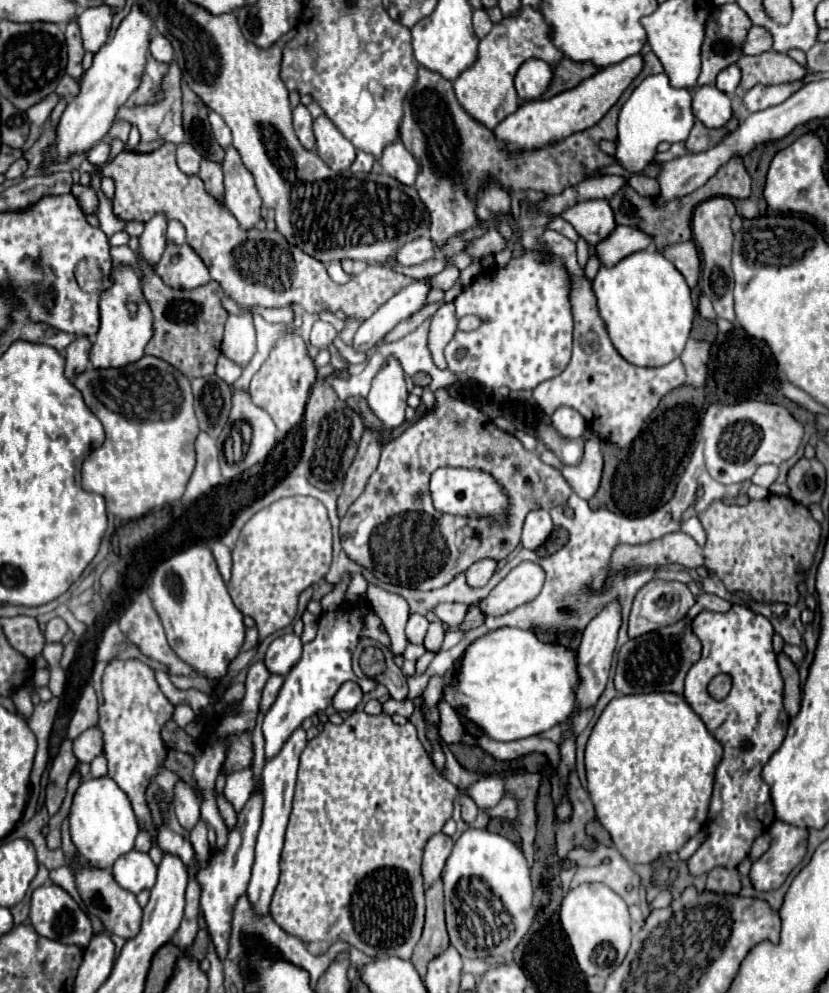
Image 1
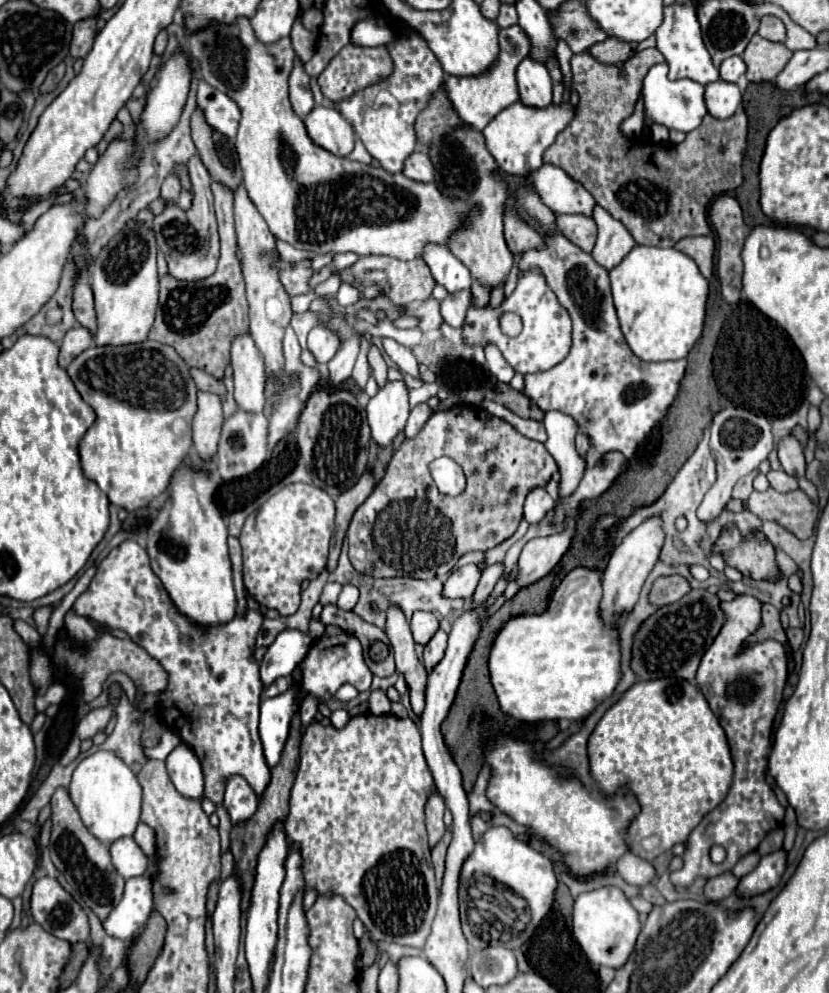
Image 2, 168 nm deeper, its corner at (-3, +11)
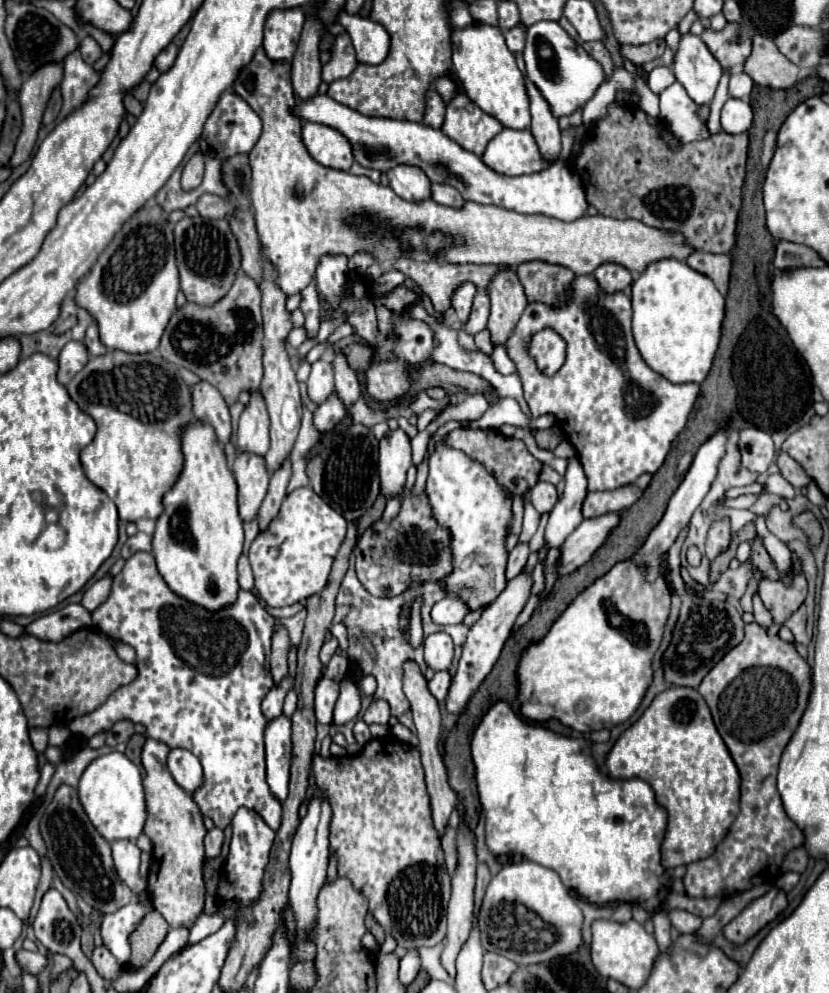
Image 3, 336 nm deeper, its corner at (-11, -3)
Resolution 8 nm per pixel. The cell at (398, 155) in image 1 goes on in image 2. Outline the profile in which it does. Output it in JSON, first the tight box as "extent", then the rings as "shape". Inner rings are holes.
{"extent":[403,151,433,183],"shape":[[[413,151],[407,159],[405,159],[405,167],[403,167],[403,175],[421,183],[429,183],[433,181],[433,165],[429,161],[429,157],[423,151]]]}

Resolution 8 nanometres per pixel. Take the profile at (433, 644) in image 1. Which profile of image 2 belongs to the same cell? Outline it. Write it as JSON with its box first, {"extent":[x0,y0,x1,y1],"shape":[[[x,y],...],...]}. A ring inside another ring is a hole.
{"extent":[423,627,447,671],"shape":[[[439,627],[435,631],[435,635],[431,637],[431,641],[425,645],[425,657],[423,657],[423,661],[425,661],[427,671],[431,671],[441,661],[443,653],[445,653],[445,647],[447,647],[447,633]]]}

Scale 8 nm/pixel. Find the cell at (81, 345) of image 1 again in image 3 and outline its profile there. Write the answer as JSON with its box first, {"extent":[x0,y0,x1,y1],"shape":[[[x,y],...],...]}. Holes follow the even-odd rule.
{"extent":[57,341,89,385],"shape":[[[69,341],[61,349],[59,359],[57,359],[57,363],[59,363],[57,381],[67,385],[87,365],[87,361],[89,361],[89,353],[87,353],[85,345],[79,343],[79,341]]]}

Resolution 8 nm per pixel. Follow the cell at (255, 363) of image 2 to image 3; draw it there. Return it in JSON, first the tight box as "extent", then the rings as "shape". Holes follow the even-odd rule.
{"extent":[237,393,269,455],"shape":[[[259,393],[251,395],[237,429],[237,451],[265,455],[269,451],[269,413]]]}

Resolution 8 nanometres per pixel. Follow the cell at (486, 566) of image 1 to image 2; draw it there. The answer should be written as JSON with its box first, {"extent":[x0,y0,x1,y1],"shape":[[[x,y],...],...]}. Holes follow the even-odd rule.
{"extent":[443,563,481,599],"shape":[[[477,563],[463,565],[449,575],[449,579],[445,583],[445,589],[443,589],[443,595],[467,599],[467,597],[473,595],[479,579],[481,579],[481,569],[479,569]]]}

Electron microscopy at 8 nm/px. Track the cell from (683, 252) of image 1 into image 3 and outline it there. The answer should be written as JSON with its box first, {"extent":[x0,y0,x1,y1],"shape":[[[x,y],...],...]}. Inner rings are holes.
{"extent":[687,251,731,295],"shape":[[[695,251],[687,259],[687,265],[703,275],[707,275],[721,295],[727,295],[729,289],[729,273],[731,273],[731,257],[729,255],[713,255],[707,251]]]}

